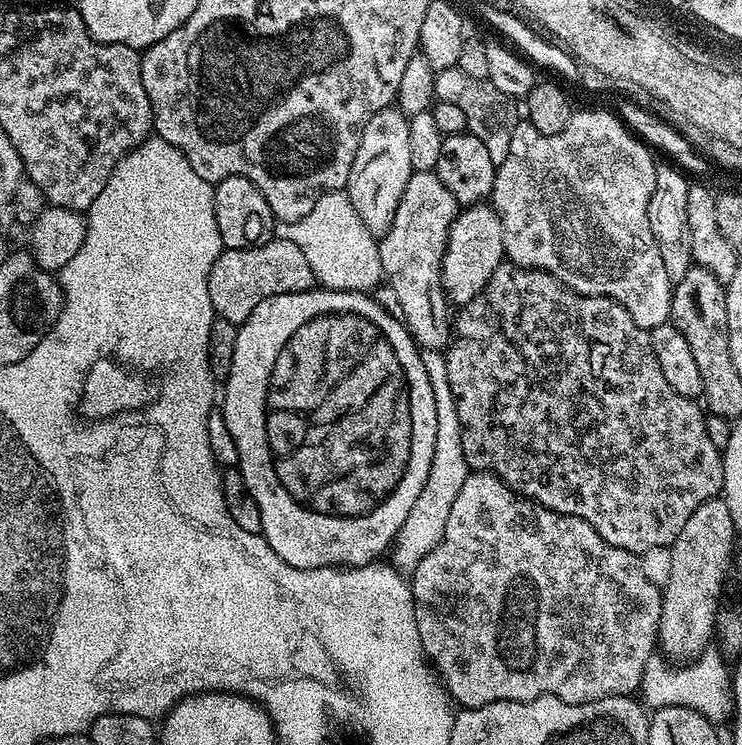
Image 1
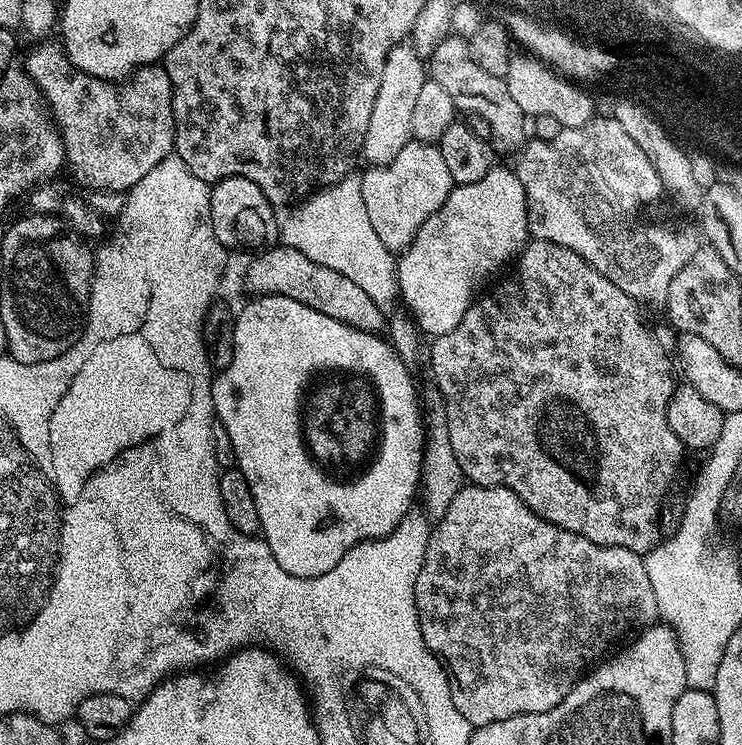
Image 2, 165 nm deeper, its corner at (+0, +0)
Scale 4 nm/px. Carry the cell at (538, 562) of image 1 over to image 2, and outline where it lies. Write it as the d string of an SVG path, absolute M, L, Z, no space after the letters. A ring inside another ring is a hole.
M499 486L461 488L454 502L450 502L444 517L431 529L424 565L414 586L416 613L420 615L422 638L450 677L454 706L457 707L458 714L462 714L462 718L466 718L466 722L471 724L473 729L477 729L511 716L545 712L558 706L558 702L562 702L566 694L570 694L570 690L585 675L586 669L601 659L600 651L607 644L622 639L627 632L635 633L657 623L654 591L646 574L644 559L641 553L631 552L625 548L607 548L590 542L576 532L559 528L556 524L531 512L508 488Z

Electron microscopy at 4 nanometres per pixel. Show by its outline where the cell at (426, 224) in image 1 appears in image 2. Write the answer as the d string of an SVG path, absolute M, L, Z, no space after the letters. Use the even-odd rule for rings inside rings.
M417 139L402 146L396 157L383 166L369 168L372 169L368 177L365 175L360 182L366 214L370 214L370 223L388 251L399 254L412 243L420 227L446 202L454 187L450 170L435 143Z

